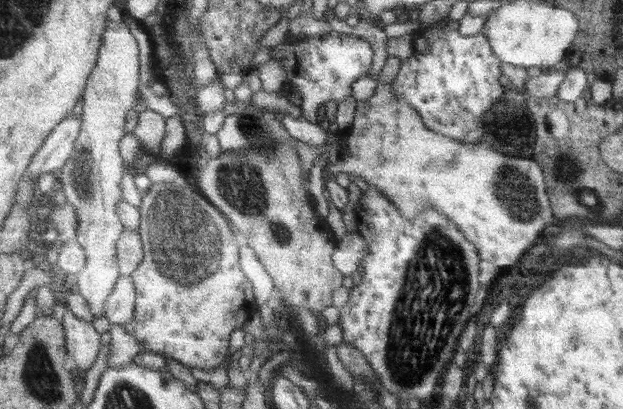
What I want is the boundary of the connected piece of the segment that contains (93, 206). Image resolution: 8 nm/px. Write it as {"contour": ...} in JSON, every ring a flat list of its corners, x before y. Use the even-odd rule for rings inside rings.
{"contour":[[109,19,109,27,105,35,105,43,101,47,101,59,98,62,83,99,83,130,80,134,74,155,63,167,58,182,64,189,67,201,76,209,80,220,79,242,86,248,88,263,83,272,75,279,75,287,85,297,94,313,95,319,107,317,107,306,121,275,119,260,119,241,123,237,125,223,122,221,119,209,120,202,125,199,123,179,127,169,125,157,121,150,122,140,127,136,126,122,131,111,137,107,140,91,140,45,136,35,123,20,116,23]]}

